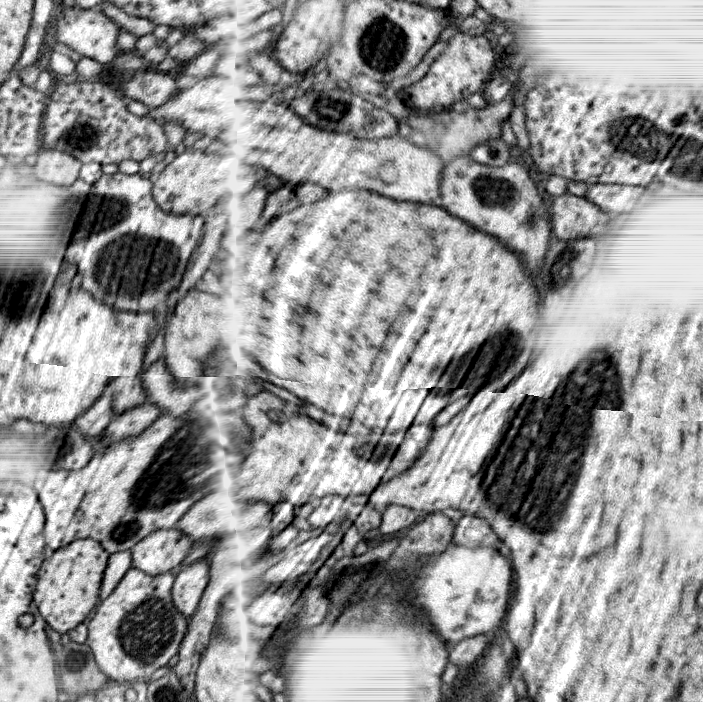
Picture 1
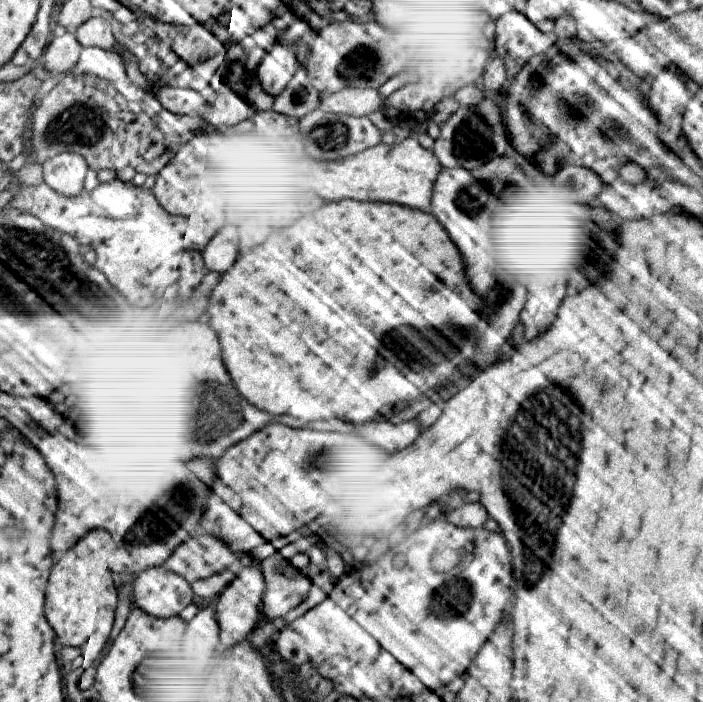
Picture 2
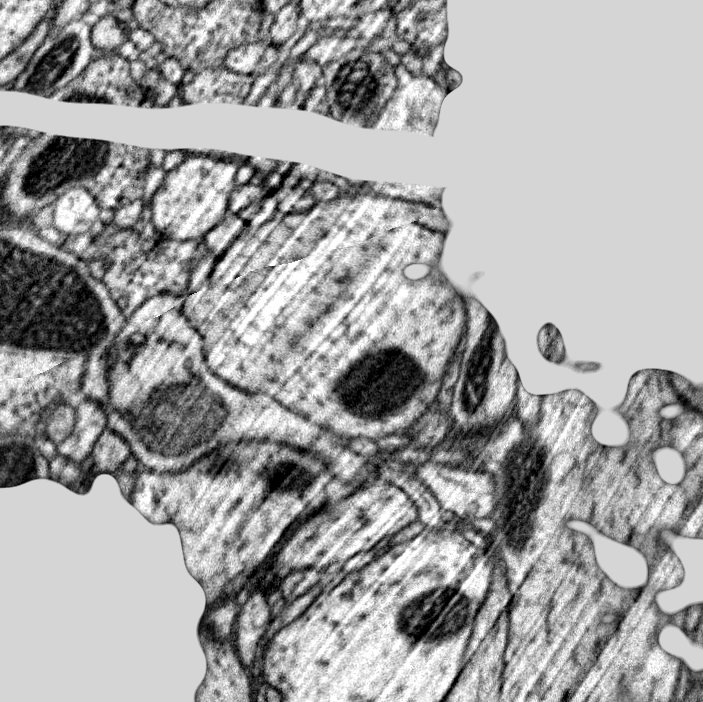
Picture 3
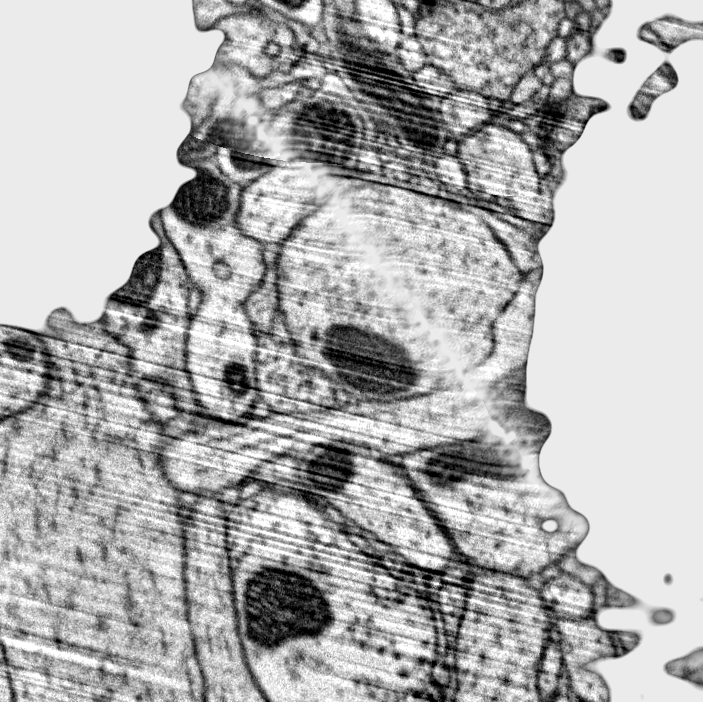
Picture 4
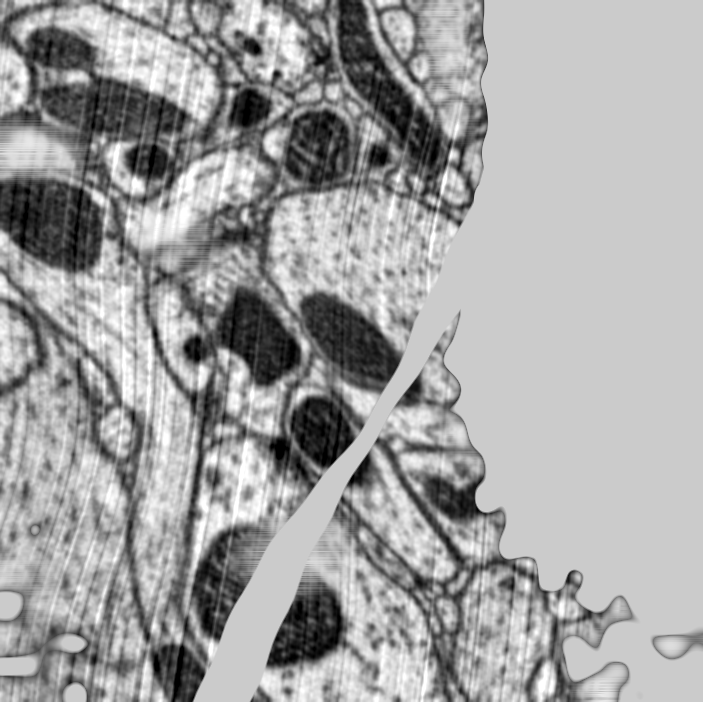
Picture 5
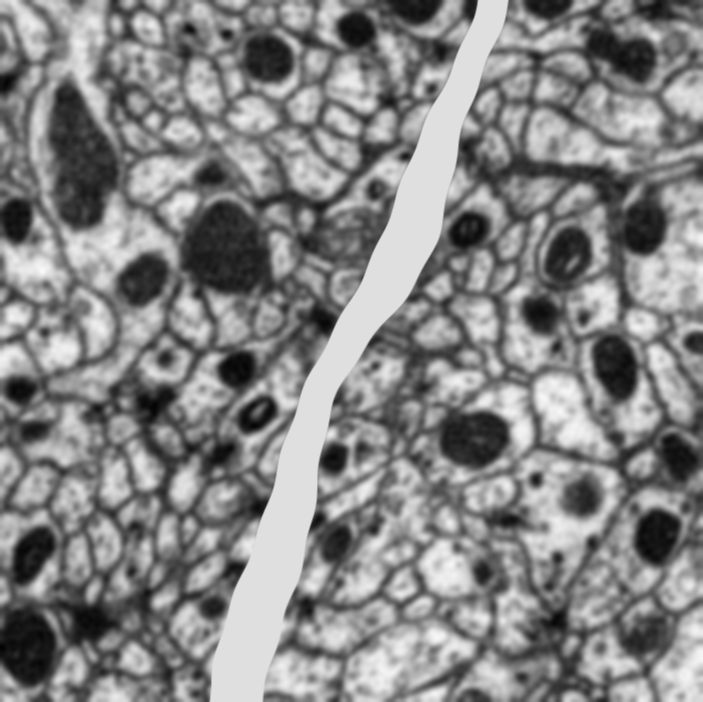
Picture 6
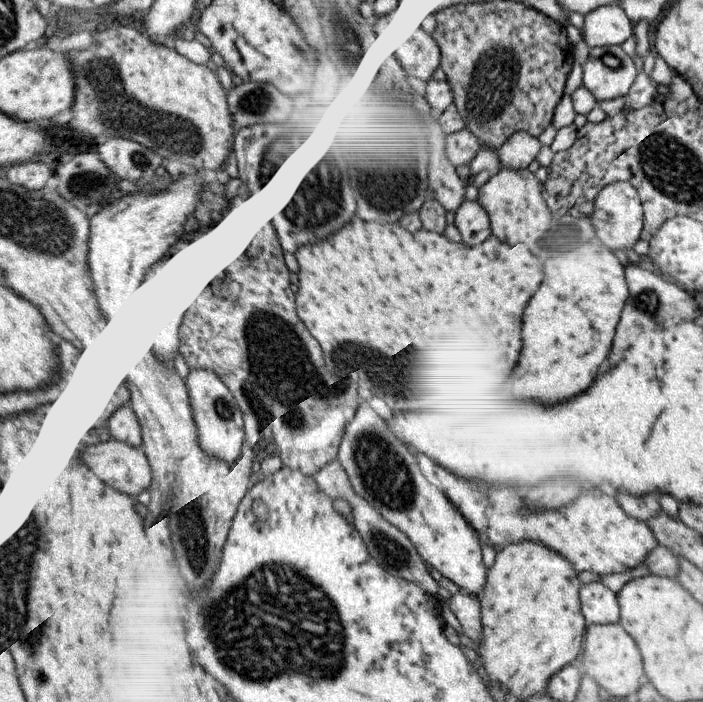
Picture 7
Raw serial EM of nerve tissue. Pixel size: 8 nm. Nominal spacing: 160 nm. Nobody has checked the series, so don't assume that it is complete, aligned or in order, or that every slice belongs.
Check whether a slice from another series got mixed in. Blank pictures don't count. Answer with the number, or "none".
6

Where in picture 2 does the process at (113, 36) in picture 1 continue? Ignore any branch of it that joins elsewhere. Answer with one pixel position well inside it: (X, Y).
(96, 33)

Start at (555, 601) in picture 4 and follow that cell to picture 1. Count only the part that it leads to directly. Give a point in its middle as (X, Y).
(160, 552)

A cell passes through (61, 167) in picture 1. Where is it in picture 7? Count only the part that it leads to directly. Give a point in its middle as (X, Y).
(617, 211)

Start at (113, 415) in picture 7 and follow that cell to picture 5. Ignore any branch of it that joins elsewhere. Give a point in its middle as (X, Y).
(97, 383)

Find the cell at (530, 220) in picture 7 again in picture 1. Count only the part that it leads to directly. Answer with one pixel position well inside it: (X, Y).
(194, 180)

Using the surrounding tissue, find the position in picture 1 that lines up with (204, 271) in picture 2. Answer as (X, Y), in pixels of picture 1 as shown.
(196, 233)

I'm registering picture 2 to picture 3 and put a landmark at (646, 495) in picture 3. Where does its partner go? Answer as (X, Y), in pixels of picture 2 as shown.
(677, 494)

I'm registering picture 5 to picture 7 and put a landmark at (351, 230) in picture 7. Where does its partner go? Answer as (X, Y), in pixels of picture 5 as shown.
(341, 193)

